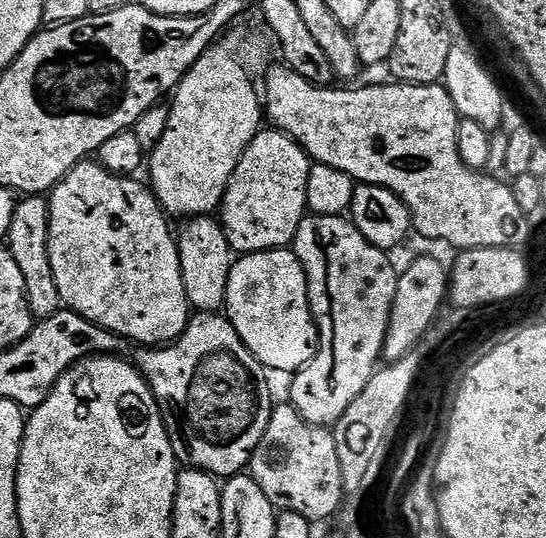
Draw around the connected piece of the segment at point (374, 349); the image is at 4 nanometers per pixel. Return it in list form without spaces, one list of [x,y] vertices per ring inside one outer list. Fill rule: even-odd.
[[[314,214],[303,218],[292,249],[306,270],[310,310],[318,324],[318,354],[293,375],[288,401],[304,420],[330,428],[380,369],[399,271],[390,263],[391,255],[372,245],[346,216]]]

